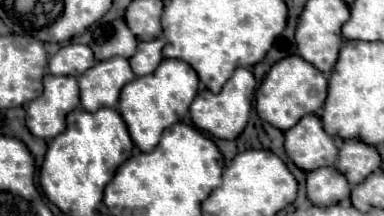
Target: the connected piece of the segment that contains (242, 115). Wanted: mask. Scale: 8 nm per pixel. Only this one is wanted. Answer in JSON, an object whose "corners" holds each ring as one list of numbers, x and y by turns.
{"corners":[[238,67,218,95,214,95,208,89,204,89,196,95,196,99,190,105,190,117,192,117,194,125,198,129,210,133,212,137,236,139,248,123,250,109,252,109,252,99,254,99,254,89,256,89,256,79,254,79,252,71,246,69,246,67]]}

